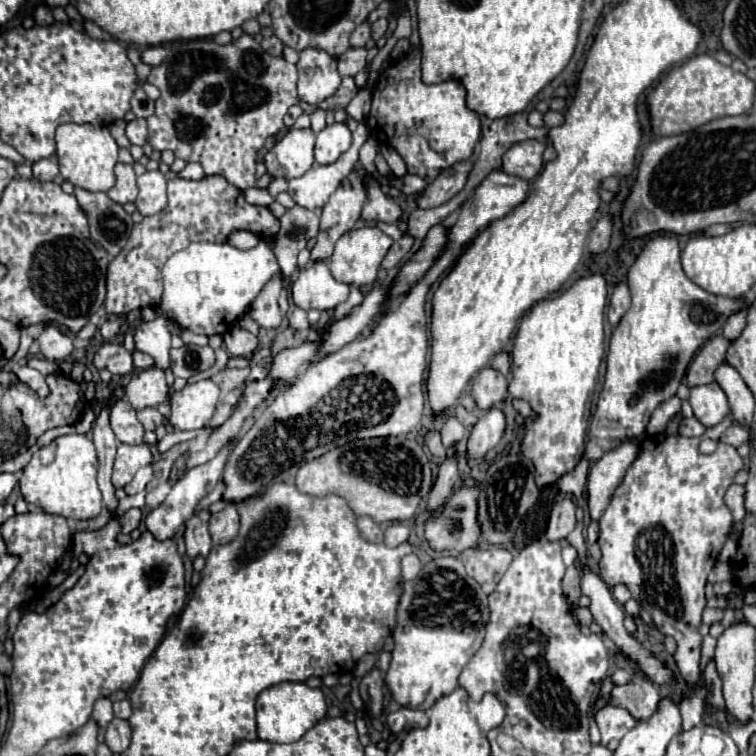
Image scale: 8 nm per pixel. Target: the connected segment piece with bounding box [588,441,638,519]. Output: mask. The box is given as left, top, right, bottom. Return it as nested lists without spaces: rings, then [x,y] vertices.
[[[624,441],[620,447],[610,449],[588,471],[588,511],[592,519],[600,519],[614,489],[620,485],[626,469],[638,455],[638,443]]]

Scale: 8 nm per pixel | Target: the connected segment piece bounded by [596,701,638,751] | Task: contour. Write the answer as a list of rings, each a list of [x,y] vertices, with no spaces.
[[[606,701],[602,709],[598,709],[596,719],[598,719],[598,729],[602,733],[602,745],[610,751],[614,751],[624,733],[638,723],[628,709],[614,707],[610,701]]]

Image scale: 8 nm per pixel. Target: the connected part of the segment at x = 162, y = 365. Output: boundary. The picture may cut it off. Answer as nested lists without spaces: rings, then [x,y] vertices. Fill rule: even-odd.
[[[158,307],[156,309],[156,319],[146,321],[136,327],[134,333],[134,345],[138,351],[148,353],[156,359],[156,367],[168,371],[170,369],[170,331],[168,331],[168,317],[164,311]]]

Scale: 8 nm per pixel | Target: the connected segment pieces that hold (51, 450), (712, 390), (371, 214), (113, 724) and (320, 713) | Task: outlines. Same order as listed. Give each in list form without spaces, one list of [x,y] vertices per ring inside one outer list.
[[[64,435],[56,437],[50,445],[40,447],[30,463],[22,471],[22,497],[30,505],[38,505],[42,511],[72,519],[92,519],[102,509],[102,493],[96,483],[98,457],[90,437]]]
[[[708,383],[708,385],[698,385],[690,389],[690,405],[694,409],[694,415],[706,425],[712,427],[720,423],[728,413],[728,399],[726,393],[718,383]]]
[[[368,181],[368,201],[362,209],[362,217],[368,221],[384,221],[388,225],[398,223],[402,219],[402,207],[386,197],[376,181]]]
[[[114,717],[110,721],[110,725],[106,727],[106,745],[114,751],[114,753],[122,753],[132,739],[132,729],[130,723],[124,719]]]
[[[278,683],[264,689],[256,699],[256,723],[258,739],[270,743],[298,741],[310,727],[314,727],[326,715],[326,701],[320,689],[312,689],[306,683]]]

